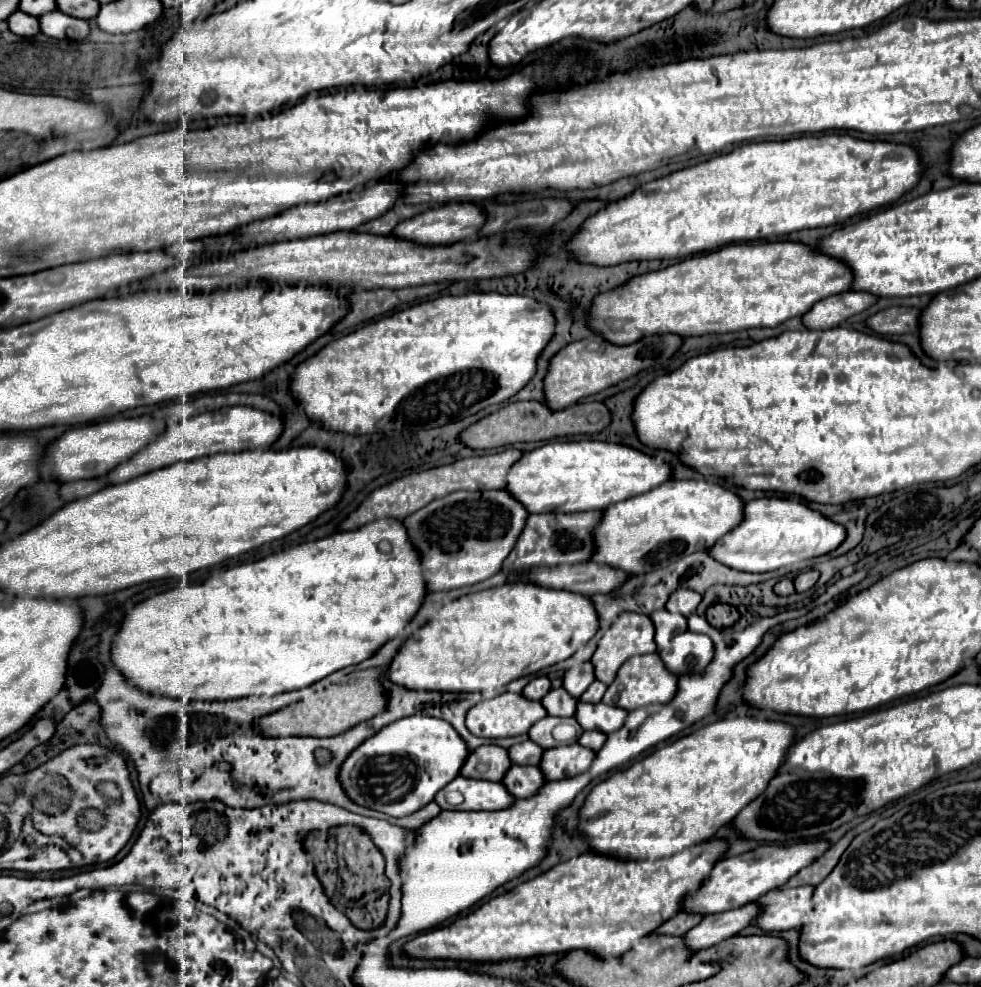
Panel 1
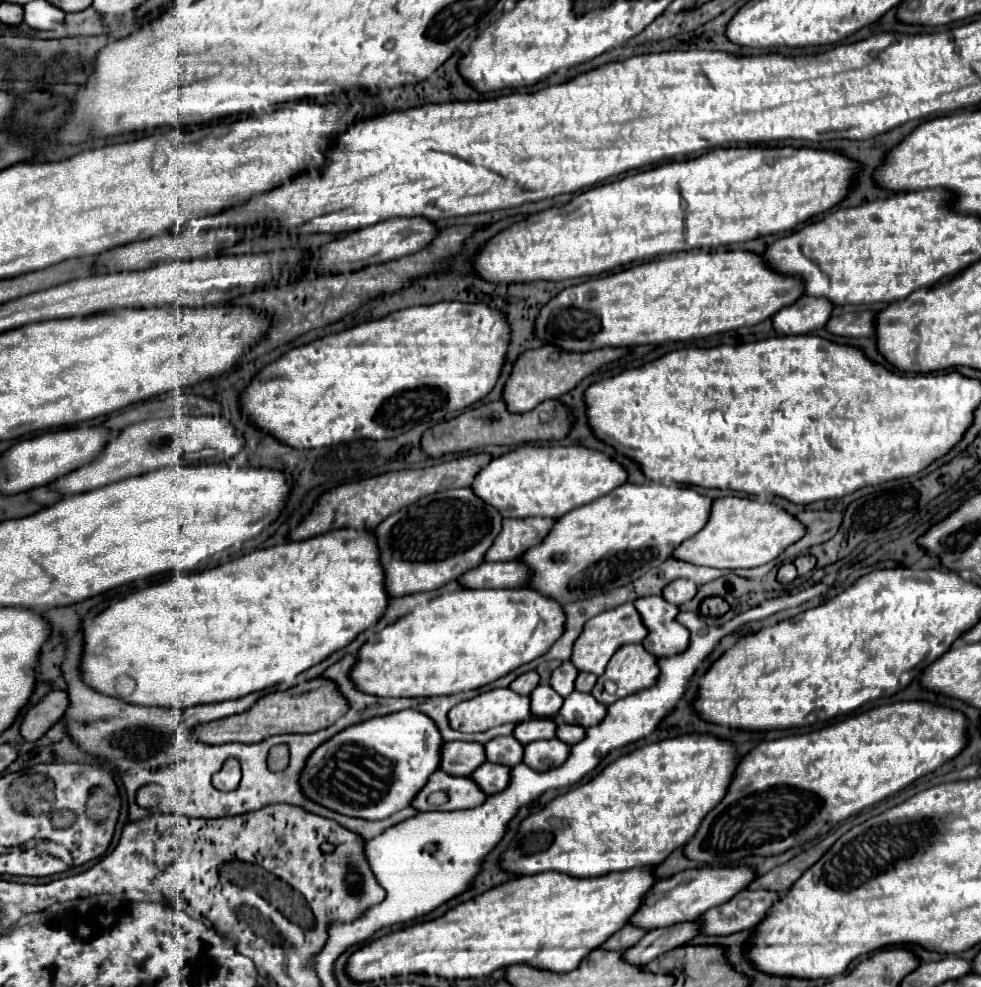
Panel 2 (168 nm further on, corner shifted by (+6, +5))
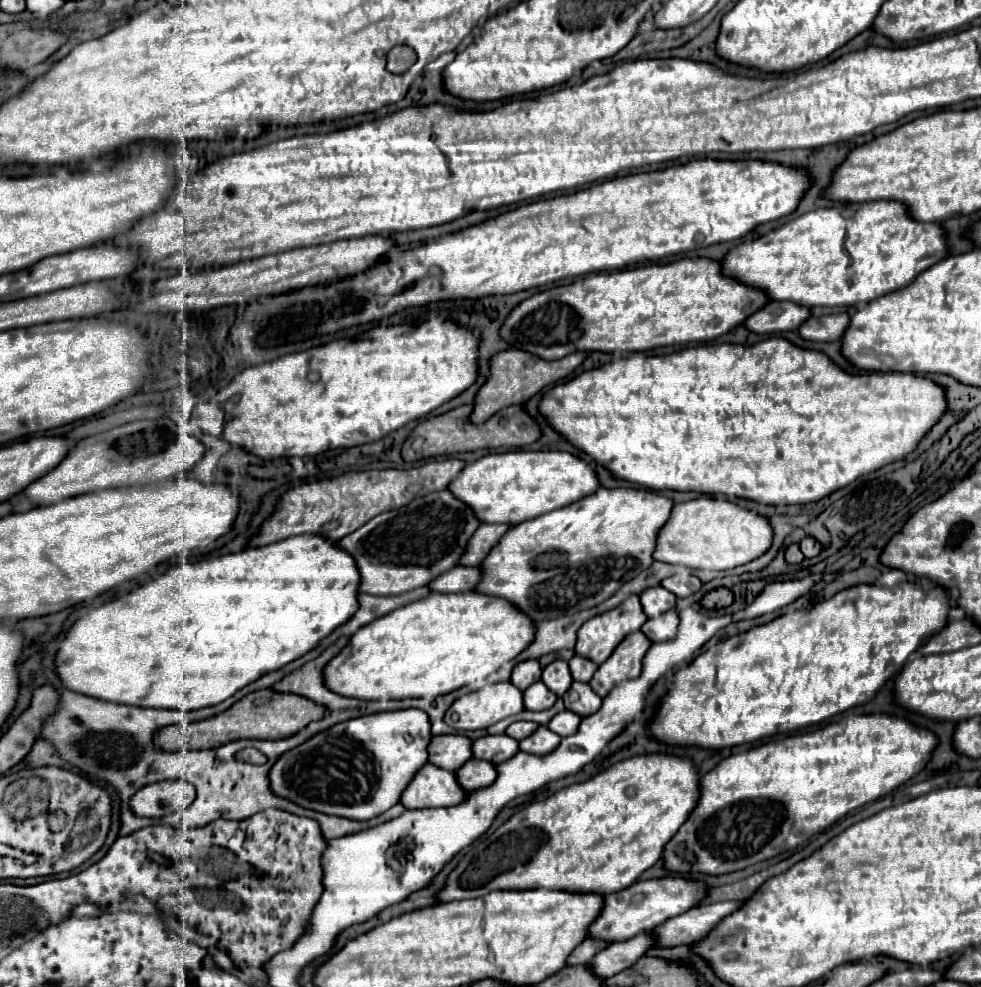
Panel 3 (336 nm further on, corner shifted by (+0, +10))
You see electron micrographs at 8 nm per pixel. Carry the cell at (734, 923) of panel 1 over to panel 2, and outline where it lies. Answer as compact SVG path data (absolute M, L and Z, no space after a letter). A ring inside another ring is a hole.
M687 921L687 923L677 923L671 927L655 929L649 931L637 945L627 949L627 961L635 965L647 965L661 953L667 953L675 947L685 945L693 937L701 935L701 923L699 921Z

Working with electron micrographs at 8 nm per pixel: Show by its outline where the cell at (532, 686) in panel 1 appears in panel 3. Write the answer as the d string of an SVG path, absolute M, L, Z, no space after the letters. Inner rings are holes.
M525 660L513 666L511 670L511 684L515 684L519 690L529 688L533 682L541 678L541 666L539 660Z

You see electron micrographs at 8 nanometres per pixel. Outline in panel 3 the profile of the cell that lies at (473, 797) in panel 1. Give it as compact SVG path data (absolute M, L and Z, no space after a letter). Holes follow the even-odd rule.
M425 764L403 790L399 802L405 808L439 808L455 806L465 800L465 790L453 778L453 772Z

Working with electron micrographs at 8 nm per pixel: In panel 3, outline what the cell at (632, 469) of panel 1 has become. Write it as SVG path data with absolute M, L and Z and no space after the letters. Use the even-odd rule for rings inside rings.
M503 452L503 454L487 454L479 460L465 464L461 474L449 482L449 492L461 502L467 502L467 506L481 518L485 524L519 524L523 520L537 518L541 514L547 514L551 510L569 506L589 494L593 494L599 488L595 472L577 456L571 456L567 452Z

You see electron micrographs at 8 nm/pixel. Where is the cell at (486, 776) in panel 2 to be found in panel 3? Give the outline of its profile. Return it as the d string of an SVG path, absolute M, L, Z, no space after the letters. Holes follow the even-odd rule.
M471 758L469 762L465 762L465 766L455 770L455 778L461 782L461 786L465 786L465 790L491 786L495 776L497 776L495 766L491 762L477 760L477 758Z

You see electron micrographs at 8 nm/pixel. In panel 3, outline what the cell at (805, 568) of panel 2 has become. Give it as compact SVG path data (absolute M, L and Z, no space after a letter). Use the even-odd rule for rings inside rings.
M811 536L803 538L799 542L799 546L801 546L801 552L805 554L805 558L813 558L813 556L817 556L821 552L821 544L815 538L811 538Z

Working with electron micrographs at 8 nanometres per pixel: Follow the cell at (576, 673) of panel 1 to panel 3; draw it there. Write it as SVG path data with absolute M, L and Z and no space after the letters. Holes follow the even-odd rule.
M555 660L555 662L547 664L547 666L543 668L541 682L543 682L553 694L563 696L563 694L569 690L571 682L573 682L573 678L571 678L571 674L569 674L569 666L567 666L567 662L563 662L563 660Z

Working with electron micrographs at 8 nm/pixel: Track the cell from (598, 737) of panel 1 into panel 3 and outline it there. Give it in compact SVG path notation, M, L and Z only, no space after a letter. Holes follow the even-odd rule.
M563 710L563 712L559 712L557 716L551 718L551 722L547 724L547 728L551 732L559 734L559 736L571 736L571 734L577 732L579 724L581 724L581 716L571 714L569 710Z

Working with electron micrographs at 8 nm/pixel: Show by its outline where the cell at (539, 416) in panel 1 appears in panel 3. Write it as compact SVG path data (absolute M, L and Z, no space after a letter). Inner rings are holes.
M521 406L507 408L499 414L495 414L493 418L489 422L485 422L483 426L475 426L467 418L463 418L463 414L457 414L451 410L447 414L439 414L429 420L423 420L421 424L417 424L413 428L409 438L401 444L401 458L405 462L417 462L417 460L423 460L429 456L447 456L447 454L471 452L471 450L479 450L479 448L497 448L497 446L519 448L519 446L531 444L539 438L537 424L533 424L529 414Z

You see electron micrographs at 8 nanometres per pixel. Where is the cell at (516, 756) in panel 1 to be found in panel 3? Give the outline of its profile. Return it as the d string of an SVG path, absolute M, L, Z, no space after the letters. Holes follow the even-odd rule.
M507 734L481 736L481 738L473 740L471 750L473 750L473 756L479 758L479 760L499 764L499 762L505 762L505 760L513 758L519 752L519 742L509 738Z

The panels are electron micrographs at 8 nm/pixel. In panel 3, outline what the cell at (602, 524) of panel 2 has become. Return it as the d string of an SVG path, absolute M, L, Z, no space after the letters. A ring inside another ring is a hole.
M599 488L589 498L573 502L573 506L557 508L533 520L525 520L511 526L501 536L499 546L493 548L487 554L487 558L479 564L481 570L485 570L485 578L481 578L481 586L475 586L473 592L505 598L507 602L513 602L513 606L521 608L523 614L529 614L533 622L593 608L611 598L625 582L639 576L653 564L657 532L667 522L671 508L673 502L653 490Z

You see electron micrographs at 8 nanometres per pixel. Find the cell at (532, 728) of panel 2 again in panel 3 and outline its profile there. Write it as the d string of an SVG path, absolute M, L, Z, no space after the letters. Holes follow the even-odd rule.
M513 722L513 724L505 730L505 734L511 736L511 738L515 738L515 740L519 742L519 740L527 738L531 732L535 732L537 728L539 728L539 724L535 724L535 722Z

